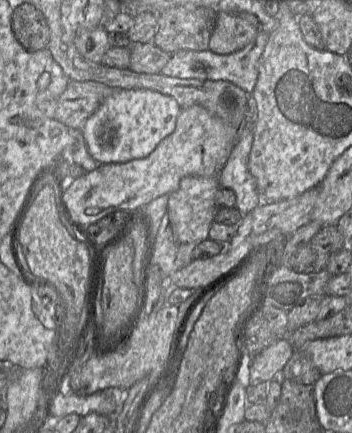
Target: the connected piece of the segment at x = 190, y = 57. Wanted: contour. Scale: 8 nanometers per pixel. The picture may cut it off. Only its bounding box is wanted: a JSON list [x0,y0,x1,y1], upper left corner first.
[161,32,269,95]

